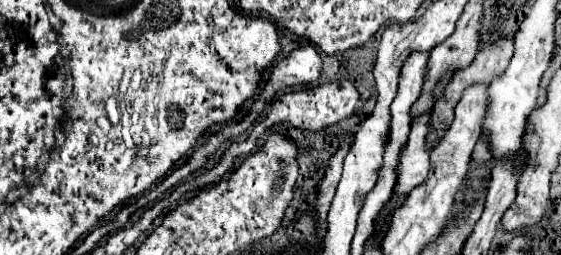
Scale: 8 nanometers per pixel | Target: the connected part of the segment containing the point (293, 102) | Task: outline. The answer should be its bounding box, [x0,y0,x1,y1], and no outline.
[246,81,360,143]

